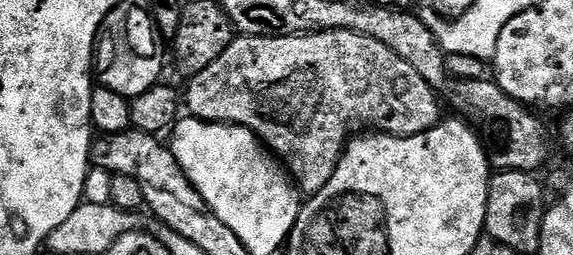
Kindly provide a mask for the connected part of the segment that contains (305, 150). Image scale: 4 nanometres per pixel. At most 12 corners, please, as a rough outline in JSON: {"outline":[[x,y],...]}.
{"outline":[[352,30],[239,36],[190,117],[249,128],[307,196],[353,132],[411,138],[440,95]]}

